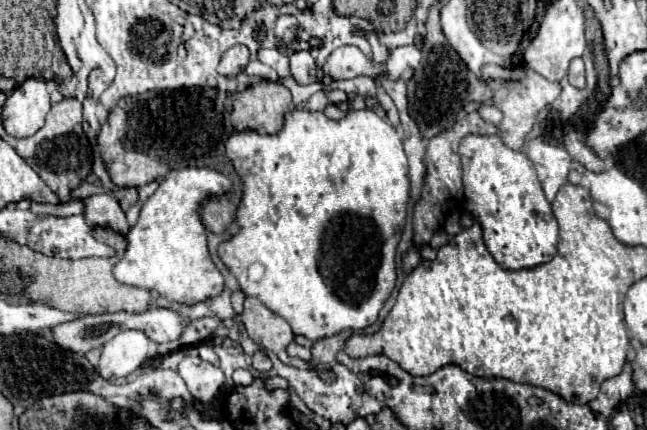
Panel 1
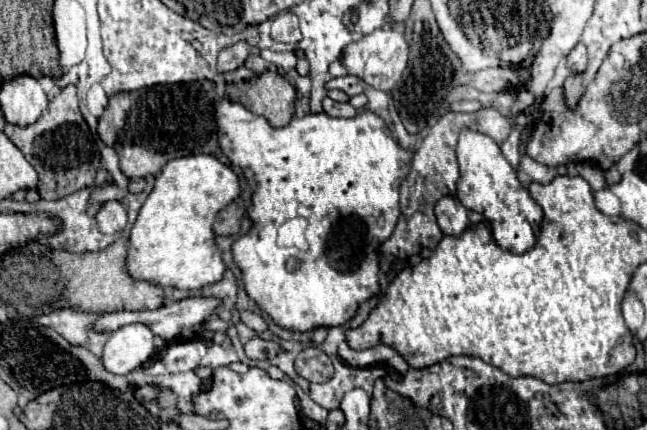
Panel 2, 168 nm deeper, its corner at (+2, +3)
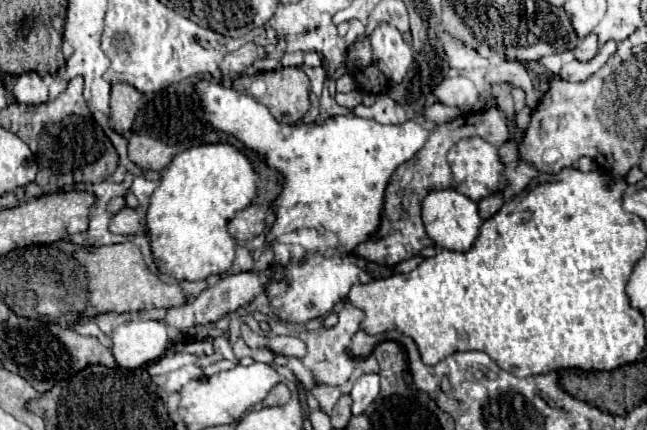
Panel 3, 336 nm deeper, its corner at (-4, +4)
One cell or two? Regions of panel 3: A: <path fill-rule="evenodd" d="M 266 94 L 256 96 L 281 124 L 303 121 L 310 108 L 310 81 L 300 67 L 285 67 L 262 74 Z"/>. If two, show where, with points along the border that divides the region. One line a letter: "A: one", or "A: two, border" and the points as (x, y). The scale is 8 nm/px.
A: one

